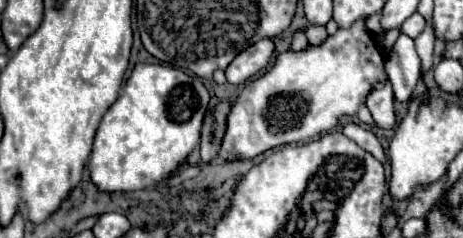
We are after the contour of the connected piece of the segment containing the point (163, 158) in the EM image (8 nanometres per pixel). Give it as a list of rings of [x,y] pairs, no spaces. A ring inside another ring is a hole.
[[[161,63],[135,65],[131,77],[125,83],[121,97],[107,109],[95,133],[93,153],[89,159],[89,173],[95,187],[105,193],[139,191],[169,179],[197,147],[201,119],[205,115],[207,105],[209,105],[209,93],[197,77]]]

